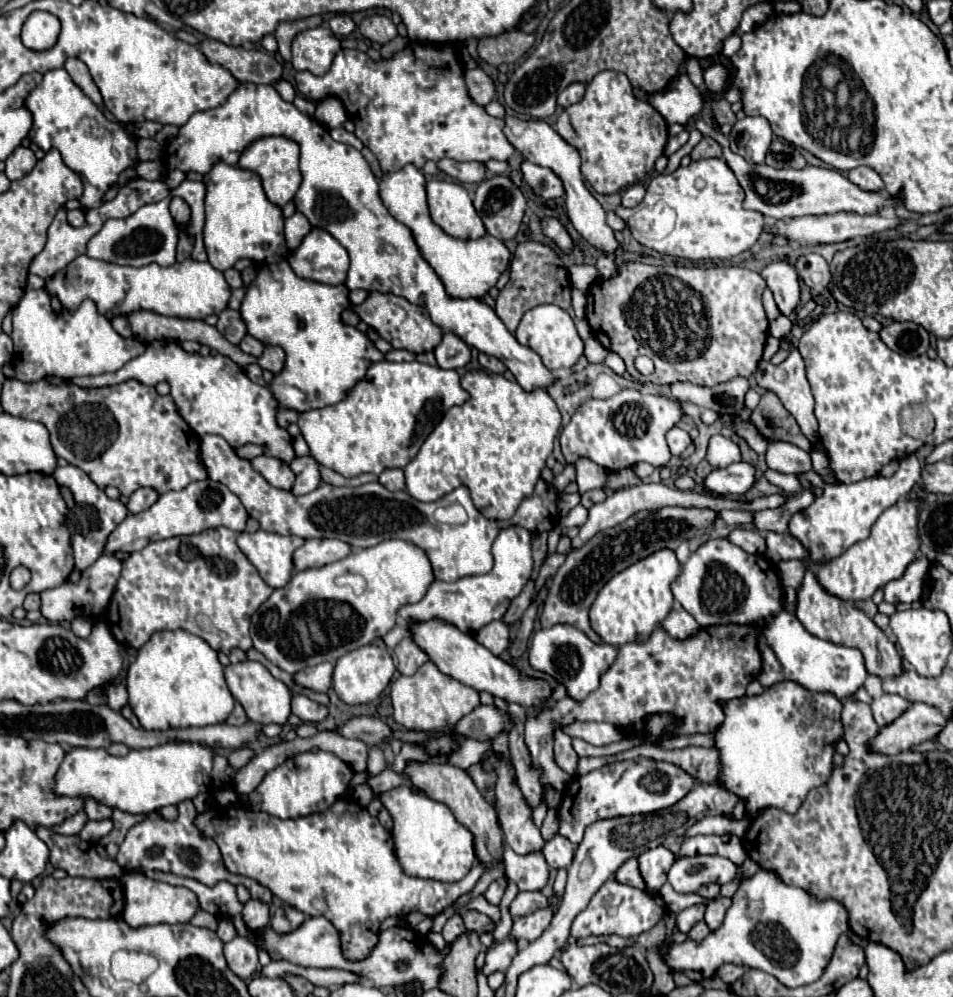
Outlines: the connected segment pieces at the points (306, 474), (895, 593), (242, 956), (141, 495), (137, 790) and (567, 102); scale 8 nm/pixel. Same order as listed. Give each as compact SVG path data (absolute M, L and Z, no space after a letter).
M312 456L294 458L290 462L290 468L296 474L296 482L294 482L292 490L290 490L294 496L308 494L310 490L316 490L320 486L322 478L320 478L320 472L318 472L318 462Z
M918 556L914 562L910 562L910 566L906 568L902 578L886 584L884 600L890 602L890 604L898 604L898 602L908 602L910 604L910 602L920 600L922 582L924 582L928 566L930 566L930 562L924 556Z
M236 936L224 944L224 956L228 968L242 980L250 980L258 970L258 948L244 936Z
M140 488L140 490L136 490L130 496L126 508L128 508L130 514L138 514L142 510L148 510L156 500L158 500L158 492L156 490L152 490L152 488Z
M178 742L178 744L164 744L148 750L130 750L126 756L112 756L104 748L70 748L54 776L54 794L56 796L70 796L70 798L92 798L98 804L108 808L118 808L130 814L150 814L164 806L178 804L182 800L190 800L202 792L210 792L210 772L212 772L214 750L206 750L206 746L198 746L192 742Z
M580 82L570 84L564 92L560 92L560 96L558 96L558 106L568 108L568 106L572 106L572 104L580 102L580 100L582 100L582 96L584 96L584 90L586 90L586 86L584 86L584 84L580 84Z

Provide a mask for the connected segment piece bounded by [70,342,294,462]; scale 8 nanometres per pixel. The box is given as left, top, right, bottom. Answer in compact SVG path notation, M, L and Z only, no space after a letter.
M150 342L144 354L130 360L120 370L100 376L72 378L70 382L84 388L96 388L96 386L120 384L126 380L138 380L148 386L156 386L158 382L166 380L170 384L170 394L182 418L200 436L218 434L232 448L240 448L244 444L264 444L268 448L266 454L274 458L280 458L284 462L290 462L294 458L292 438L276 422L278 400L274 398L270 388L254 384L236 362L230 362L230 358L222 354L204 358L200 354L184 352L174 342Z

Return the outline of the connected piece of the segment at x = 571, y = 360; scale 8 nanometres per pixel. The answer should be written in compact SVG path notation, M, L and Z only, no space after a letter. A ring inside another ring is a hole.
M542 304L542 306L528 310L520 320L520 326L516 330L516 338L520 344L532 348L542 358L544 366L550 370L574 366L584 352L584 342L576 332L574 320L570 318L570 314L566 310L562 310L554 304Z

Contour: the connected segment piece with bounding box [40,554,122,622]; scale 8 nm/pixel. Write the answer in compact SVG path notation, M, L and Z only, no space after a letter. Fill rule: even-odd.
M102 554L92 566L88 566L84 572L82 572L82 578L78 584L72 584L70 580L66 580L60 586L52 588L52 590L44 590L40 596L42 596L42 616L50 622L70 622L74 620L76 616L100 616L112 594L114 594L114 588L116 588L116 582L120 578L120 570L122 570L122 562L114 556L114 554Z

